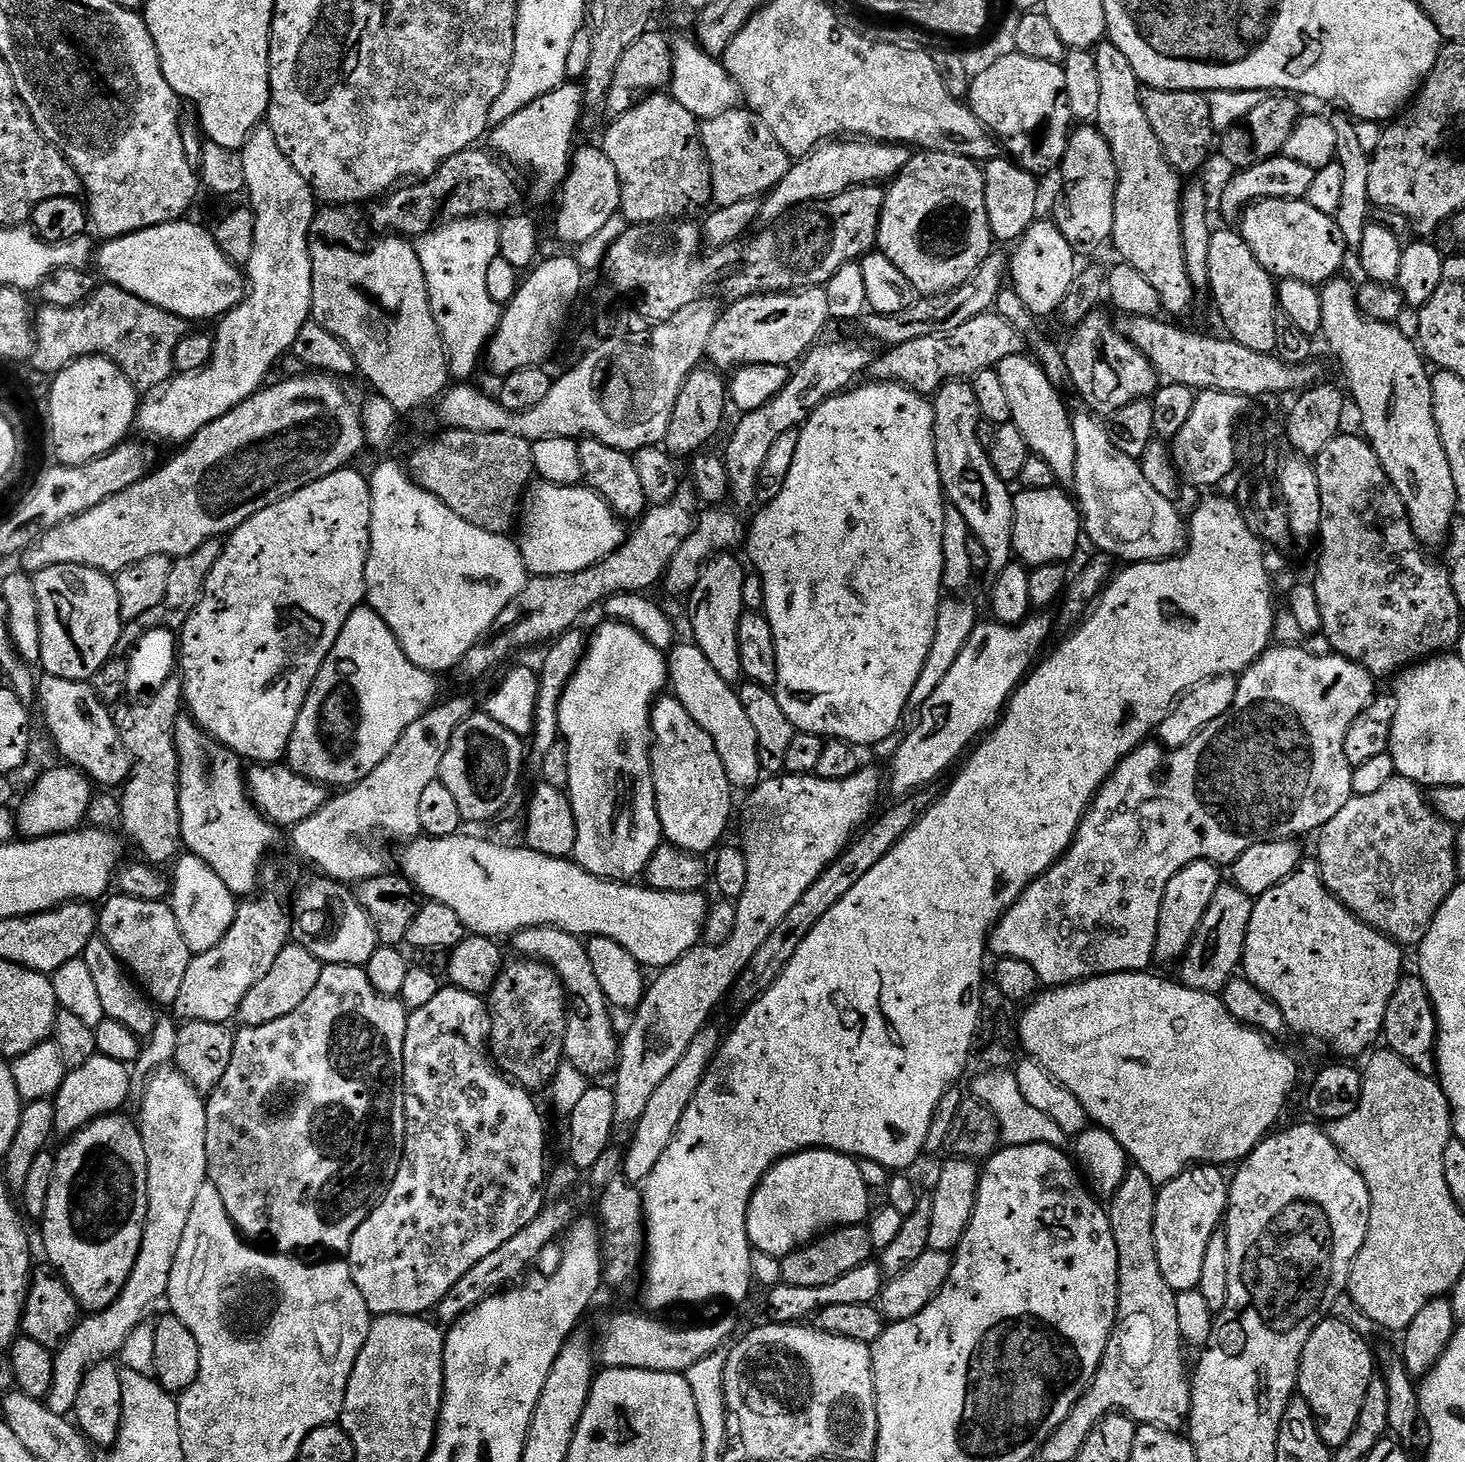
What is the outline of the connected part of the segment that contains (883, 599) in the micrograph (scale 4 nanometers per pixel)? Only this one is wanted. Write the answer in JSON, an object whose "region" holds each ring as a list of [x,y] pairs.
{"region":[[[867,382],[859,388],[853,387],[845,390],[839,396],[831,396],[818,410],[814,410],[812,417],[799,429],[798,451],[794,453],[794,466],[790,466],[790,474],[786,474],[786,486],[782,486],[782,494],[774,498],[774,502],[763,505],[759,509],[753,520],[750,520],[750,527],[746,532],[746,549],[748,556],[752,559],[751,566],[754,572],[760,576],[762,586],[765,590],[765,598],[762,601],[762,611],[770,622],[770,630],[774,630],[774,650],[778,650],[778,678],[774,689],[778,698],[778,706],[782,706],[786,718],[795,726],[797,732],[809,732],[821,738],[831,738],[833,740],[844,740],[847,744],[857,746],[875,746],[882,742],[882,738],[890,738],[894,730],[901,727],[904,712],[910,702],[910,694],[914,694],[914,682],[918,682],[918,674],[922,674],[922,666],[926,666],[926,654],[930,654],[930,646],[934,642],[936,633],[936,615],[940,609],[942,599],[942,589],[944,588],[944,559],[942,558],[942,530],[944,529],[944,509],[946,507],[946,497],[944,487],[940,483],[938,458],[935,457],[935,438],[934,438],[934,416],[933,401],[920,396],[917,392],[911,392],[905,384],[894,384],[891,382]]]}

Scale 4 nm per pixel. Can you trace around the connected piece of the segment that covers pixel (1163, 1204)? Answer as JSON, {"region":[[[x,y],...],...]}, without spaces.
{"region":[[[1193,1166],[1182,1173],[1175,1176],[1169,1184],[1163,1185],[1156,1194],[1156,1213],[1154,1214],[1154,1246],[1158,1250],[1158,1266],[1162,1266],[1162,1278],[1166,1278],[1166,1282],[1172,1287],[1172,1291],[1177,1294],[1183,1292],[1195,1293],[1199,1289],[1202,1282],[1202,1261],[1206,1259],[1206,1246],[1210,1246],[1210,1238],[1221,1227],[1222,1221],[1228,1211],[1228,1185],[1229,1181],[1224,1180],[1224,1176],[1219,1167],[1216,1166]]]}

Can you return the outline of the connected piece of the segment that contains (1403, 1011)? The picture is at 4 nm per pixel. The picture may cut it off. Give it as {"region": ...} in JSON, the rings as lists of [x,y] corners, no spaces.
{"region":[[[1401,975],[1398,986],[1386,1006],[1386,1018],[1382,1040],[1387,1051],[1398,1054],[1418,1074],[1435,1077],[1436,1070],[1436,1008],[1428,993],[1428,987],[1424,985],[1419,975]]]}

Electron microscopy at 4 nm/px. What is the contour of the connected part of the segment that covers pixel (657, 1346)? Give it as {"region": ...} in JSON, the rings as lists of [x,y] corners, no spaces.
{"region":[[[616,1312],[597,1322],[594,1352],[604,1368],[687,1374],[690,1366],[702,1362],[702,1358],[711,1352],[721,1351],[733,1339],[735,1328],[732,1320],[716,1320],[705,1328],[684,1328],[681,1332],[672,1332],[671,1326],[660,1320],[639,1316],[636,1312]]]}

